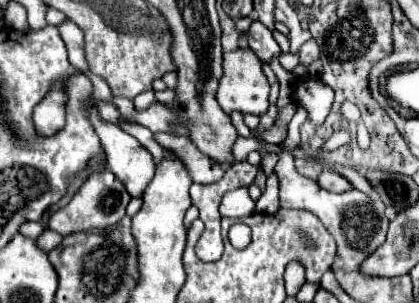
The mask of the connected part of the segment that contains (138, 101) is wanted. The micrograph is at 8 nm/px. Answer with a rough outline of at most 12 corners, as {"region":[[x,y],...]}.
{"region":[[153,90],[137,95],[135,110],[145,110],[155,102]]}

